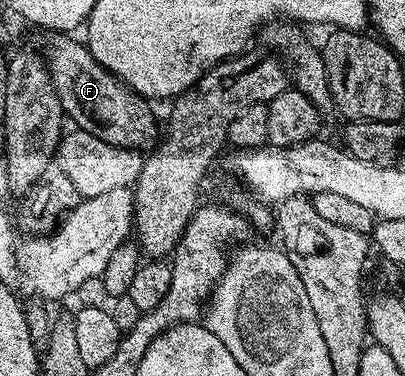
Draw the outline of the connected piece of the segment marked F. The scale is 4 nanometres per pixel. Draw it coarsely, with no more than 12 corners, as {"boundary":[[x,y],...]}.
{"boundary":[[54,37],[44,62],[62,110],[108,145],[160,135],[149,102],[85,42]]}

